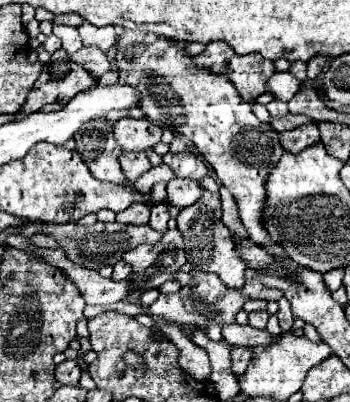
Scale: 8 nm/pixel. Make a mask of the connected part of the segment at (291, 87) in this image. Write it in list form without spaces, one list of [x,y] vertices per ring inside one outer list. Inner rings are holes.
[[[273,72],[267,80],[267,92],[281,100],[291,100],[301,88],[301,82],[291,72]]]

